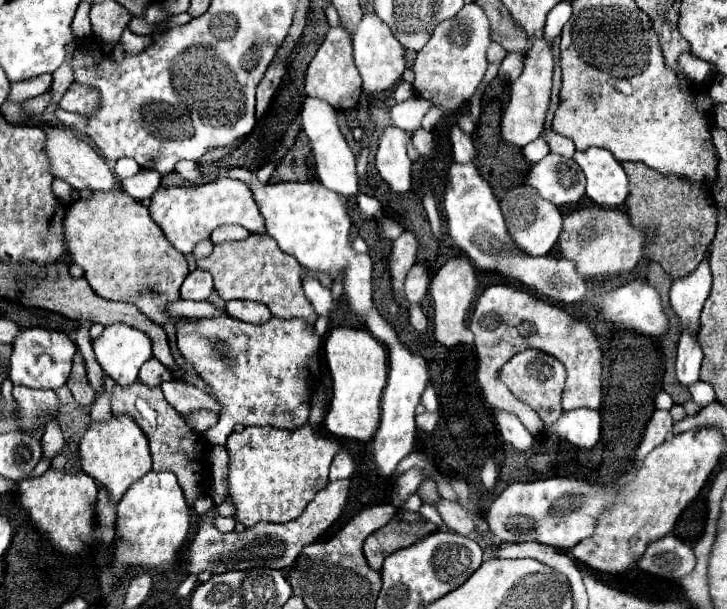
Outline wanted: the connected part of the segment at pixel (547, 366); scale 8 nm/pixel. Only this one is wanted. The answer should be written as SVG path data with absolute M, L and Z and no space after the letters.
M523 350L519 354L515 354L499 372L499 380L525 404L529 404L539 418L545 422L545 426L553 424L559 414L563 412L561 408L561 392L563 392L563 384L565 384L565 368L563 364L549 356L543 354L539 350Z

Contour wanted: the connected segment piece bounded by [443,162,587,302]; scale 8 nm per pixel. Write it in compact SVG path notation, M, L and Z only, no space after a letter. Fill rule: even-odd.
M455 162L449 166L449 182L445 186L443 196L443 212L447 220L447 234L453 240L453 244L467 254L473 264L481 270L497 270L505 274L507 278L515 278L523 282L525 286L537 290L539 294L545 294L559 302L579 302L583 300L587 292L587 284L583 278L579 278L575 264L565 258L553 258L553 256L539 256L531 258L527 254L521 254L503 220L501 208L497 198L493 196L493 190L485 180L481 178L475 164L459 164Z

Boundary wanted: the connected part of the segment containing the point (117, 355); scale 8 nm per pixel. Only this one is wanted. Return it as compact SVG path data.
M123 322L107 326L93 348L101 368L121 386L133 384L139 368L153 358L151 338Z

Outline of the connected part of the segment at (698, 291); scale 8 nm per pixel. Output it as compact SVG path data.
M709 256L699 264L695 272L685 278L673 280L671 286L671 306L681 320L683 330L699 332L699 314L703 304L711 292L711 272L709 272Z

